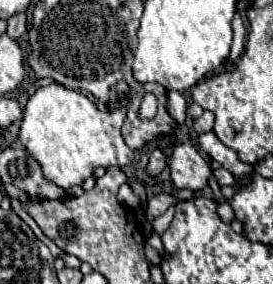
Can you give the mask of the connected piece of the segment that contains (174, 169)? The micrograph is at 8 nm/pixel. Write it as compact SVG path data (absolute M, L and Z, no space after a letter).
M181 144L173 150L169 168L171 168L171 180L179 190L181 188L203 190L213 174L211 166L191 144Z

